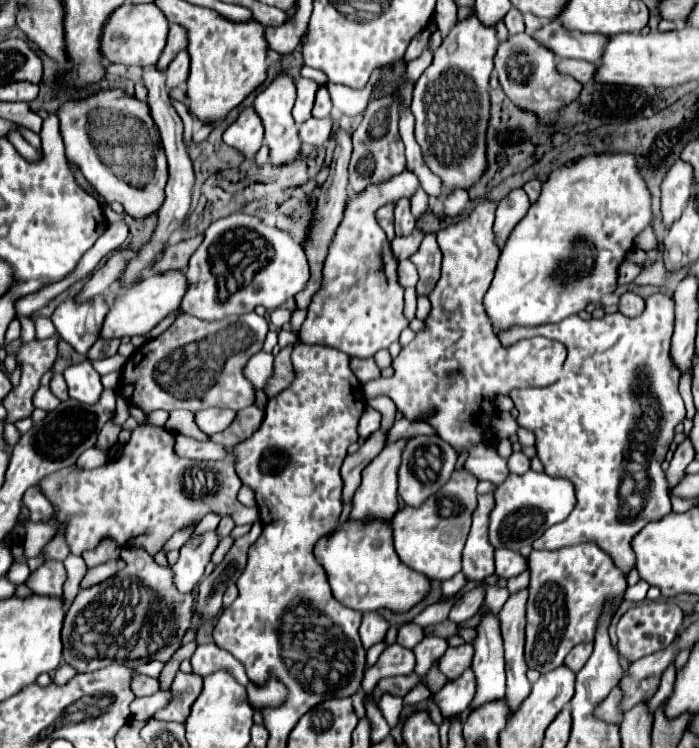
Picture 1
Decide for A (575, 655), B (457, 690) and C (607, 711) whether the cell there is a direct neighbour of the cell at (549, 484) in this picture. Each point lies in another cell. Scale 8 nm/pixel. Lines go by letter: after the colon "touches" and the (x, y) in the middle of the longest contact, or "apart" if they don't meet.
A: apart
B: apart
C: apart

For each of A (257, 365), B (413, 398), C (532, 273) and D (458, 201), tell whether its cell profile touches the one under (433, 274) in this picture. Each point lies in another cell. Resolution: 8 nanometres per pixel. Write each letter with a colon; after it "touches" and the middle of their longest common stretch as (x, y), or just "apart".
A: apart
B: touches (440, 263)
C: apart
D: apart

